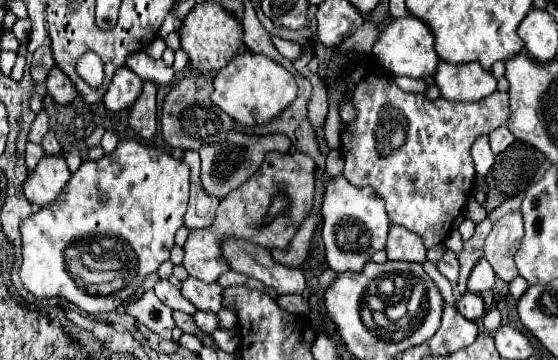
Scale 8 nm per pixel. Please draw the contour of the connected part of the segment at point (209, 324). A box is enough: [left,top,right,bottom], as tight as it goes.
[193,311,221,333]

